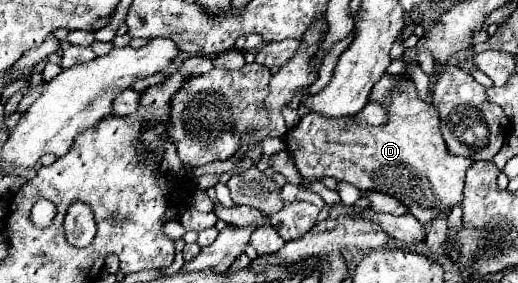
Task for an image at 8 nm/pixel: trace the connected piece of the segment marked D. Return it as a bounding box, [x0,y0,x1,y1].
[284,74,474,224]

